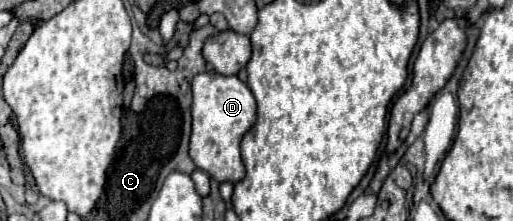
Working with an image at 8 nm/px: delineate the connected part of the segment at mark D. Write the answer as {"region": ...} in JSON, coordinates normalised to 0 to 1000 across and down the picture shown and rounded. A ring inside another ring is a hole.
{"region":[[[394,321],[374,357],[374,620],[370,710],[386,765],[402,774],[421,819],[460,828],[476,801],[468,710],[468,638],[499,557],[499,448],[491,412],[460,339],[429,339]]]}

